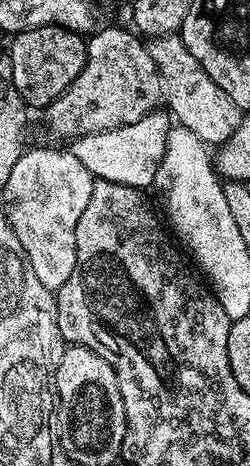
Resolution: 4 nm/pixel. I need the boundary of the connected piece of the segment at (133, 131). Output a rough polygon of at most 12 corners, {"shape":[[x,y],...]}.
{"shape":[[169,113],[75,137],[95,179],[148,190],[166,152]]}

